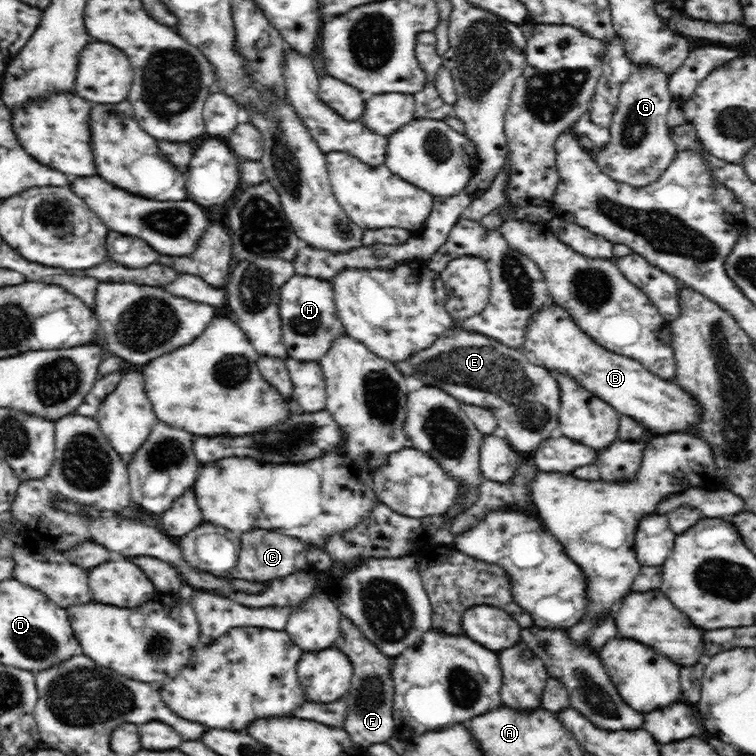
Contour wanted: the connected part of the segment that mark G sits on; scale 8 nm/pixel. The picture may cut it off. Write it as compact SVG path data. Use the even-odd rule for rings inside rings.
M636 65L628 80L622 84L618 106L612 114L610 144L601 148L595 160L615 182L644 188L656 182L675 158L678 150L667 125L667 114L674 100L668 80L668 73L656 65Z

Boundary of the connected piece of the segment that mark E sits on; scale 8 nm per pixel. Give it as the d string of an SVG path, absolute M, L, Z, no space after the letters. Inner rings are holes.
M459 327L444 330L432 346L393 364L406 378L413 376L426 386L444 390L461 403L481 406L495 414L497 431L518 452L532 452L559 426L561 395L548 370L532 363L521 348L510 349L483 334L466 333Z

